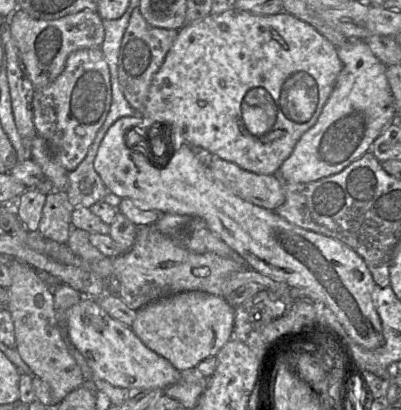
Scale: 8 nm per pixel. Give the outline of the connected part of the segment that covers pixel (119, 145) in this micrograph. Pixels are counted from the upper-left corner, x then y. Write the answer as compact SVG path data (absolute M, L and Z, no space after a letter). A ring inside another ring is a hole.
M141 115L121 117L117 119L113 123L113 125L108 129L107 133L105 134L105 137L103 138L99 146L93 166L110 192L112 192L116 196L119 196L122 199L132 199L136 203L144 207L148 207L152 210L155 210L160 214L190 215L201 218L205 221L205 223L213 233L215 233L219 238L221 238L226 244L228 244L233 250L235 250L240 256L242 256L245 259L247 265L250 268L269 276L275 281L285 282L286 284L288 284L288 286L291 288L290 297L292 297L294 300L308 299L310 301L320 301L324 303L334 313L337 320L343 326L347 335L351 339L353 339L357 344L368 350L374 350L384 345L385 339L383 336L382 322L372 299L372 294L376 283L373 279L369 268L367 267L365 261L360 255L358 255L352 248L350 248L345 243L339 241L338 239L325 236L323 234L294 225L286 219L284 219L283 217L281 217L280 215L278 215L275 211L271 211L266 208L260 207L235 195L220 181L218 181L211 175L210 171L208 170L208 167L204 166L196 158L188 144L182 145L178 150L172 151L172 153L169 155L170 148L168 149L167 144L163 144L162 141L159 141L159 151L161 154L159 156L156 156L156 154L153 154L153 152L151 151L151 147L148 145L148 140L142 137L141 133L134 133L133 135L131 134L134 130L138 129L138 127L136 126L143 126L143 124L143 117Z

